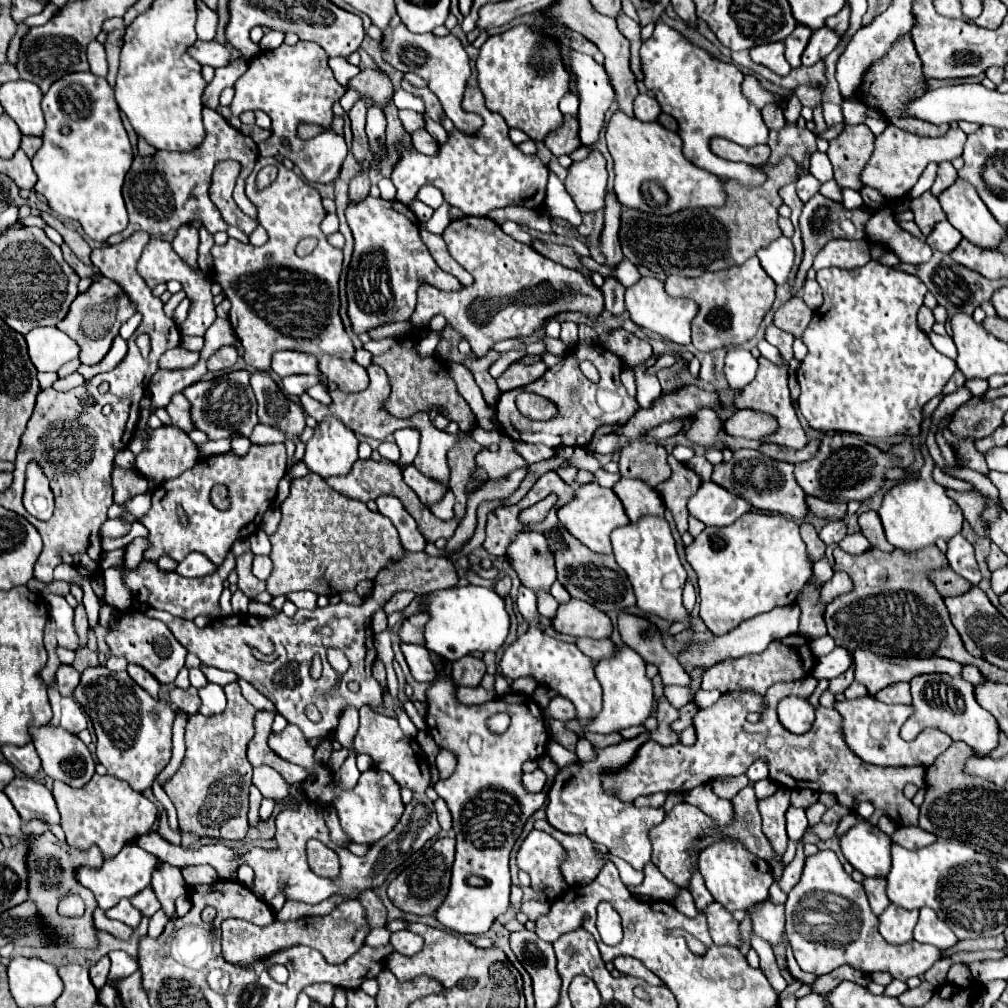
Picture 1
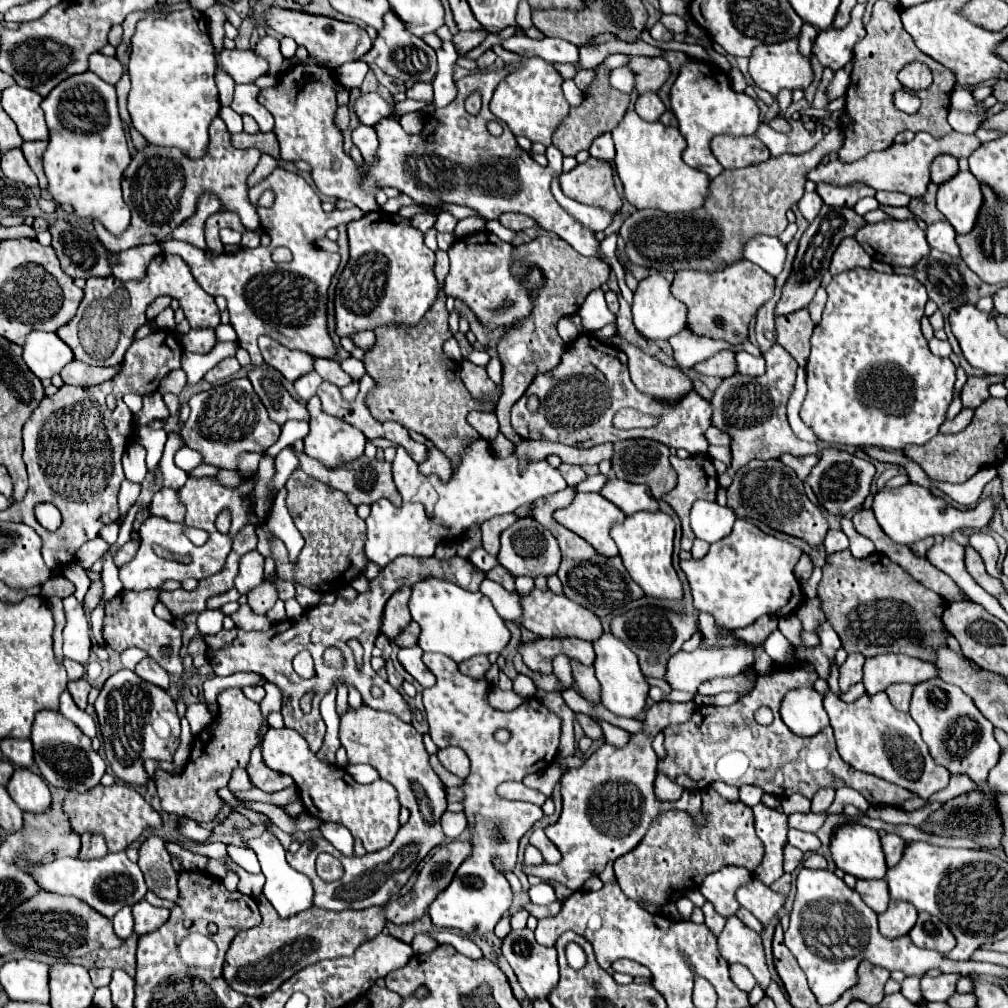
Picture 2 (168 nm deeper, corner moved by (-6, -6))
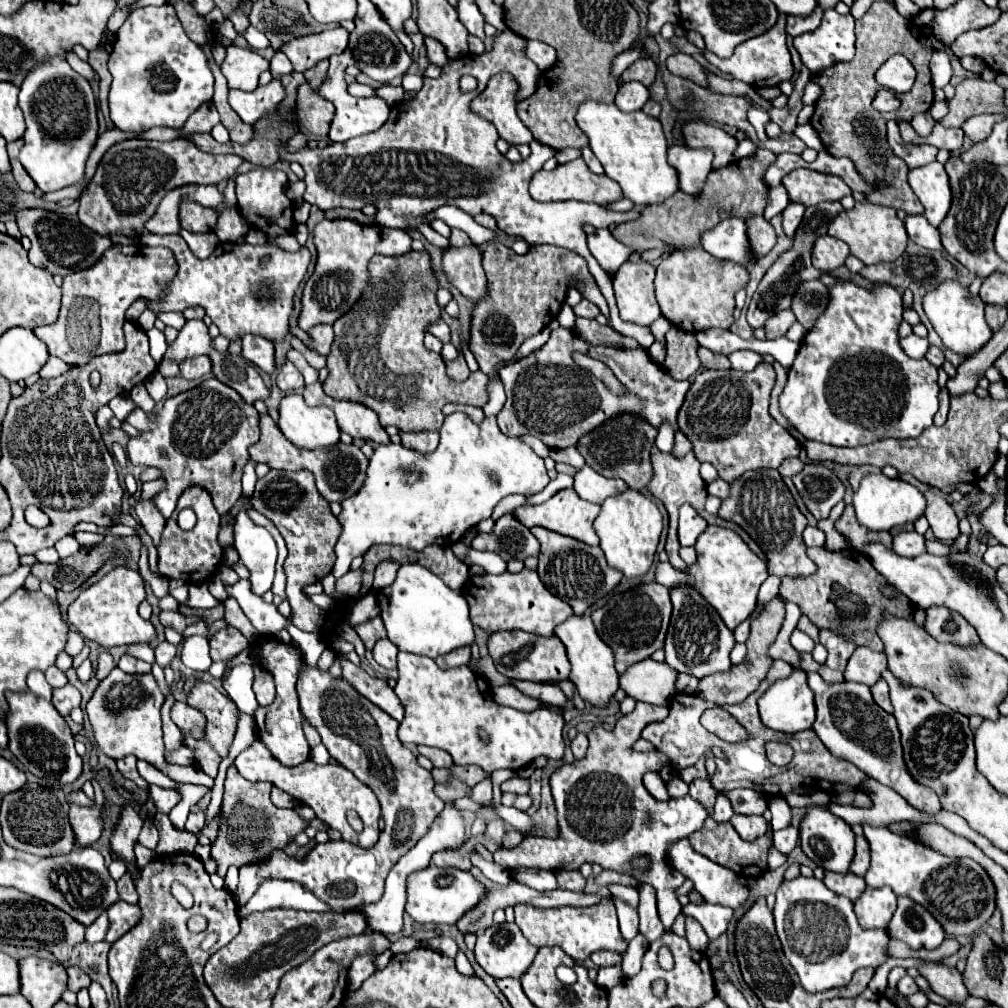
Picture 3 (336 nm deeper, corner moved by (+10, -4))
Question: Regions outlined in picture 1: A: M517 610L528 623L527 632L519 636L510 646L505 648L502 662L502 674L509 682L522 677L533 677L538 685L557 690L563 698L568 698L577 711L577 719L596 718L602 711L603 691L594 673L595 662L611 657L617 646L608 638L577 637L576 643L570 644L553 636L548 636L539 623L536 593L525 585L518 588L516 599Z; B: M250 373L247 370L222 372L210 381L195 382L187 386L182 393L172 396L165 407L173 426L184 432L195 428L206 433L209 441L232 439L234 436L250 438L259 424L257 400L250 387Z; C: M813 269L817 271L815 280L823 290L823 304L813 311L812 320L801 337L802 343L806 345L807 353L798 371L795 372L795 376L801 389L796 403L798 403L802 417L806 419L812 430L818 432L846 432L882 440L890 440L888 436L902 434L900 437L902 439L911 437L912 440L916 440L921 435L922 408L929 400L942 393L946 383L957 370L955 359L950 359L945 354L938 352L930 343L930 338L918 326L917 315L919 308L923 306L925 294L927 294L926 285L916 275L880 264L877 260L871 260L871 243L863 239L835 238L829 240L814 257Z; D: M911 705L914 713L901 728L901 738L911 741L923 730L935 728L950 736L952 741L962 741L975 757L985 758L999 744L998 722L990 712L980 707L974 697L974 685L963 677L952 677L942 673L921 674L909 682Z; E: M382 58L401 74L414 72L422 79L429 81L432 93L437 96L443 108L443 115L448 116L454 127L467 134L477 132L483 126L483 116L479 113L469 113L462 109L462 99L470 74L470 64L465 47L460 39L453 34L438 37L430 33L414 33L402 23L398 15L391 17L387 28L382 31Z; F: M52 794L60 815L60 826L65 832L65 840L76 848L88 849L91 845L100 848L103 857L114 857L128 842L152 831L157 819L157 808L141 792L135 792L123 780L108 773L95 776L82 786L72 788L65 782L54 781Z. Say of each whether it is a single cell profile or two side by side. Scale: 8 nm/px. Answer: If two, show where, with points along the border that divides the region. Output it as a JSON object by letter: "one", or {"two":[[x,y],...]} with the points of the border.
{"A":{"two":[[575,643],[584,654],[594,663]]},"B":{"two":[[180,393],[189,404],[189,416],[194,428]]},"C":{"two":[[870,258],[866,263],[851,269],[831,266],[823,267],[817,271]]},"D":"one","E":"one","F":"one"}

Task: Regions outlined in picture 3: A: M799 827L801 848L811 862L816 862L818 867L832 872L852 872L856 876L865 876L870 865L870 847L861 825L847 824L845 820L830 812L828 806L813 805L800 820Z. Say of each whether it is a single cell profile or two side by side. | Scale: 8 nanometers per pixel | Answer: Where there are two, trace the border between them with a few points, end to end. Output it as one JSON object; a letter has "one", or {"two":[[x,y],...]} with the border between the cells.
{"A":{"two":[[851,825],[854,835],[854,853],[849,863],[849,871]]}}

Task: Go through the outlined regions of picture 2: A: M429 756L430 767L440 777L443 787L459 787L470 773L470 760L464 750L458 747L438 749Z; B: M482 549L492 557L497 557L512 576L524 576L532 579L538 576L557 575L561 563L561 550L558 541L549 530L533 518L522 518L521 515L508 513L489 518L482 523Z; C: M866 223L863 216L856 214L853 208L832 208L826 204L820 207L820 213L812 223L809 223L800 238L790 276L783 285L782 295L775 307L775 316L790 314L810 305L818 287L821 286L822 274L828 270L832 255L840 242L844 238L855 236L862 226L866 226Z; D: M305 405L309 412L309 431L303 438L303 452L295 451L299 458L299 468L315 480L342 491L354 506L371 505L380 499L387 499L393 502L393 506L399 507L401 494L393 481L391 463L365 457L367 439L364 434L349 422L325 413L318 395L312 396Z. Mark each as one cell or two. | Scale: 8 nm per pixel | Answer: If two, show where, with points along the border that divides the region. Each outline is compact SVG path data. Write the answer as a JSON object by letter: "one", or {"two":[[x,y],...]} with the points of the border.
{"A":{"two":[[437,754],[437,759],[449,771],[463,779]]},"B":{"two":[[522,518],[514,521],[500,535],[497,556]]},"C":"one","D":{"two":[[303,450],[310,457],[331,468],[337,468],[363,455]]}}

